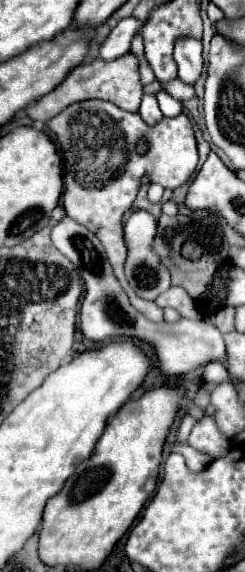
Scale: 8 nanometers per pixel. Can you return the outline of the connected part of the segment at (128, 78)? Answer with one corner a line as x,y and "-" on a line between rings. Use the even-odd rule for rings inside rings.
127,53
121,59
115,61
103,61
103,59
95,59
93,63
87,65
79,65
75,71
71,71
67,75
67,79
49,95
41,97
39,101
35,101
35,105
25,109
25,115
33,121
43,121
47,123
51,117
55,117
59,111
63,111
67,105
77,103
77,101
85,101
85,99
103,99
103,101
111,101
117,107
125,109
125,111
137,111
141,97
143,97
143,85
139,81
139,69
137,69
137,57

